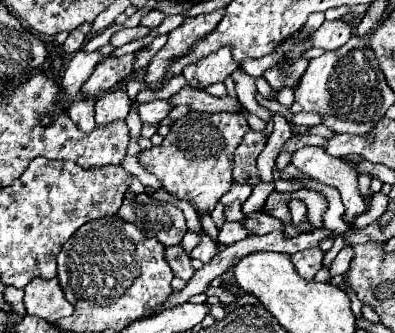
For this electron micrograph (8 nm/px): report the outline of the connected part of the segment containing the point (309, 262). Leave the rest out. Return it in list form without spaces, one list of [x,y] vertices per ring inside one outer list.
[[[310,248],[306,252],[294,254],[292,262],[300,276],[304,276],[306,280],[312,280],[314,274],[322,268],[322,258],[324,258],[324,252],[320,248]]]

